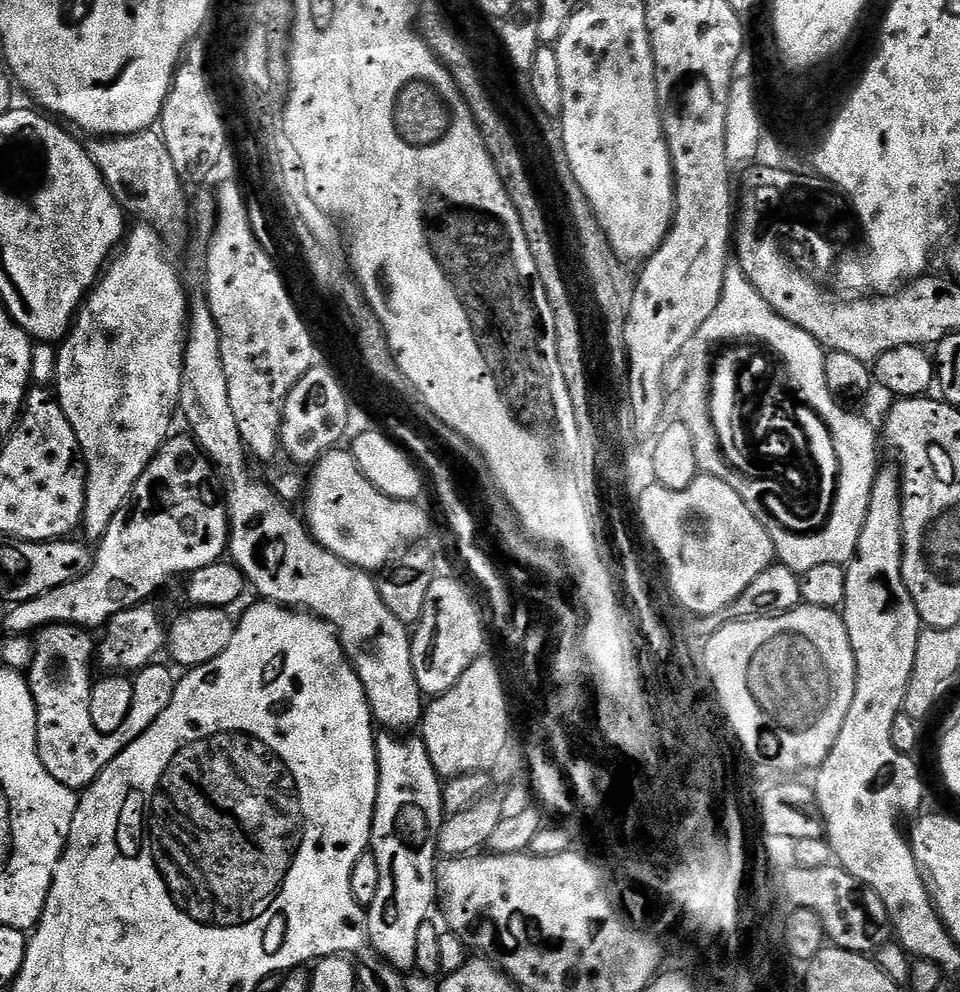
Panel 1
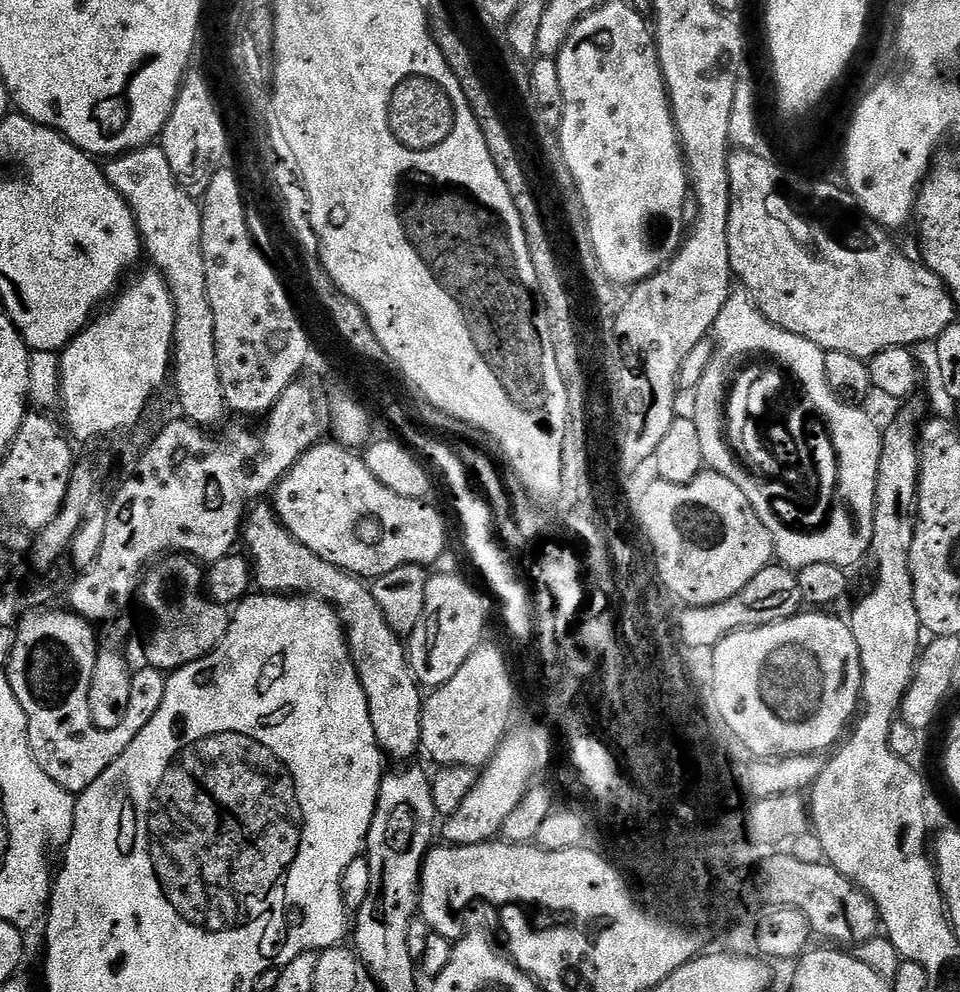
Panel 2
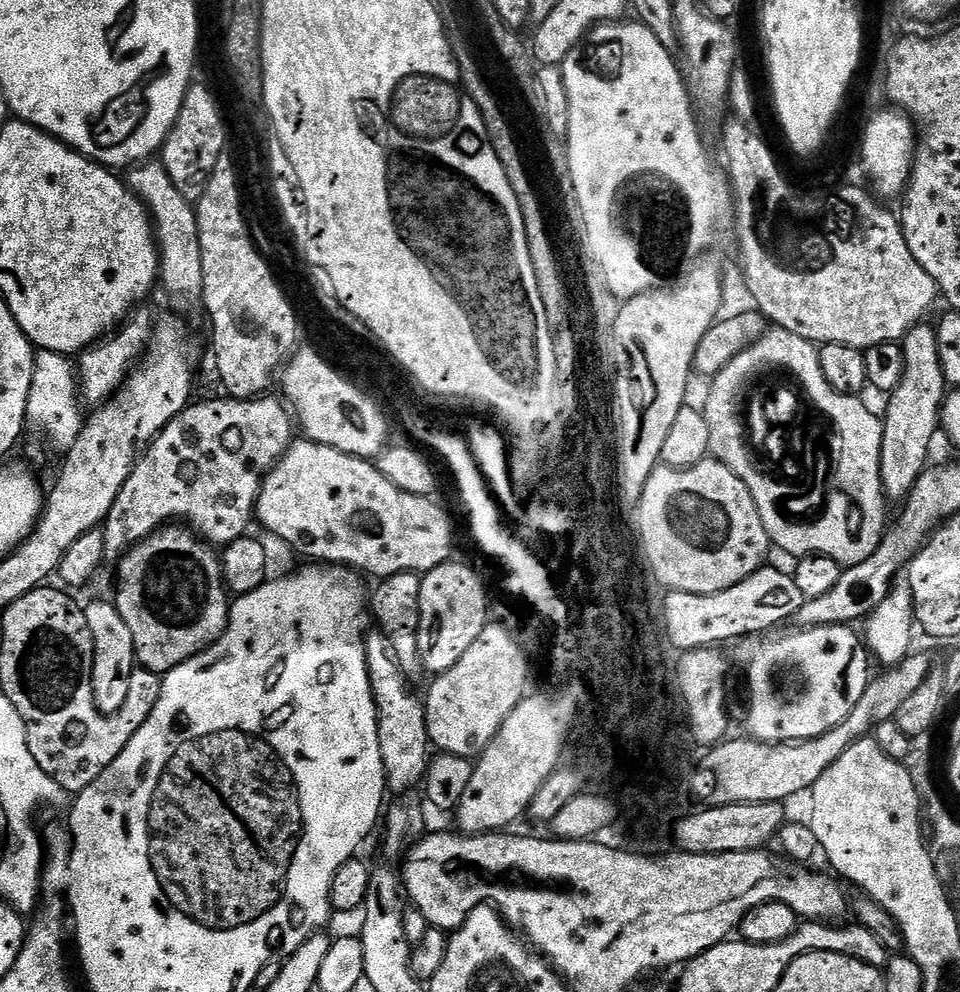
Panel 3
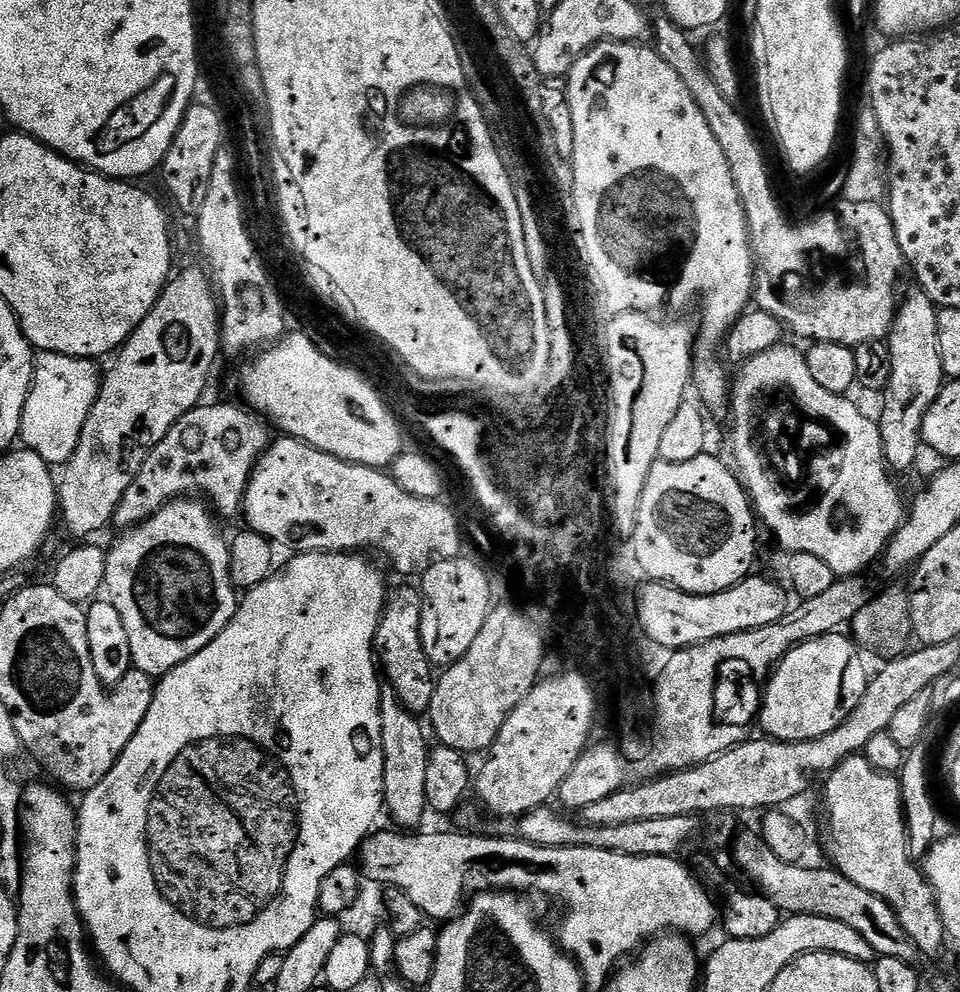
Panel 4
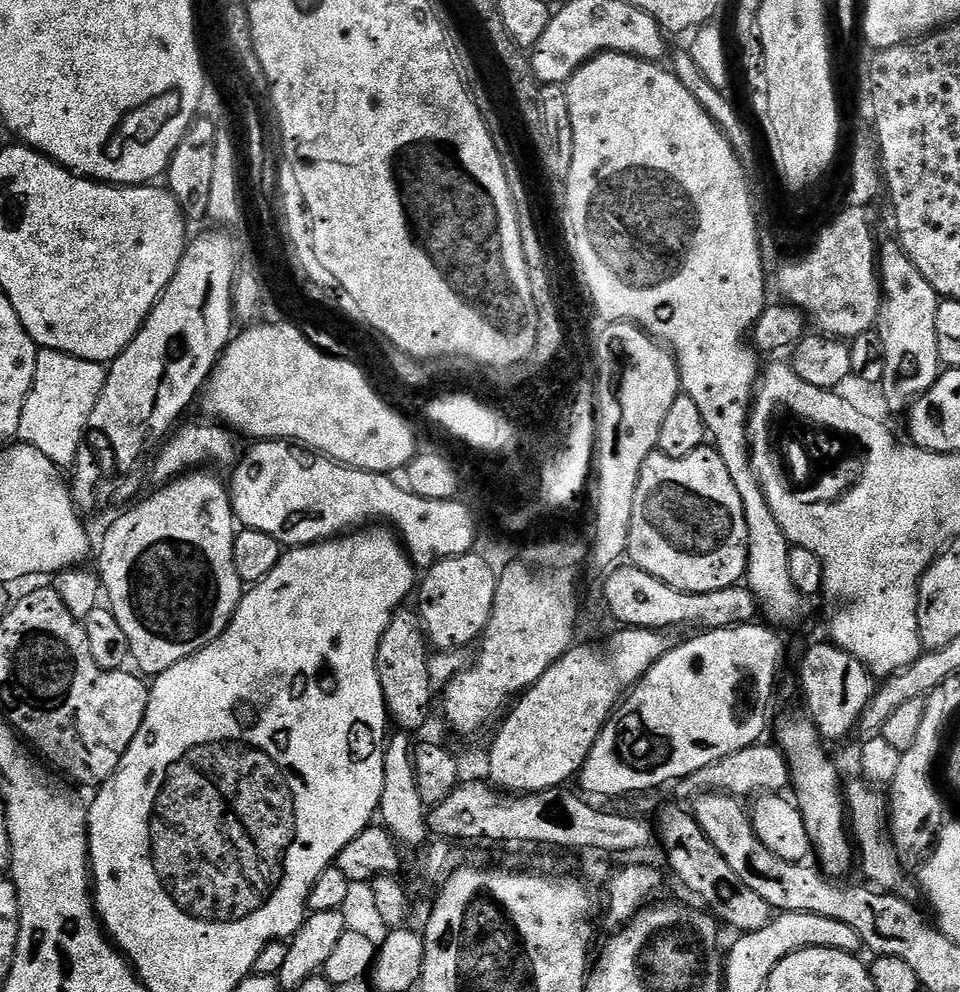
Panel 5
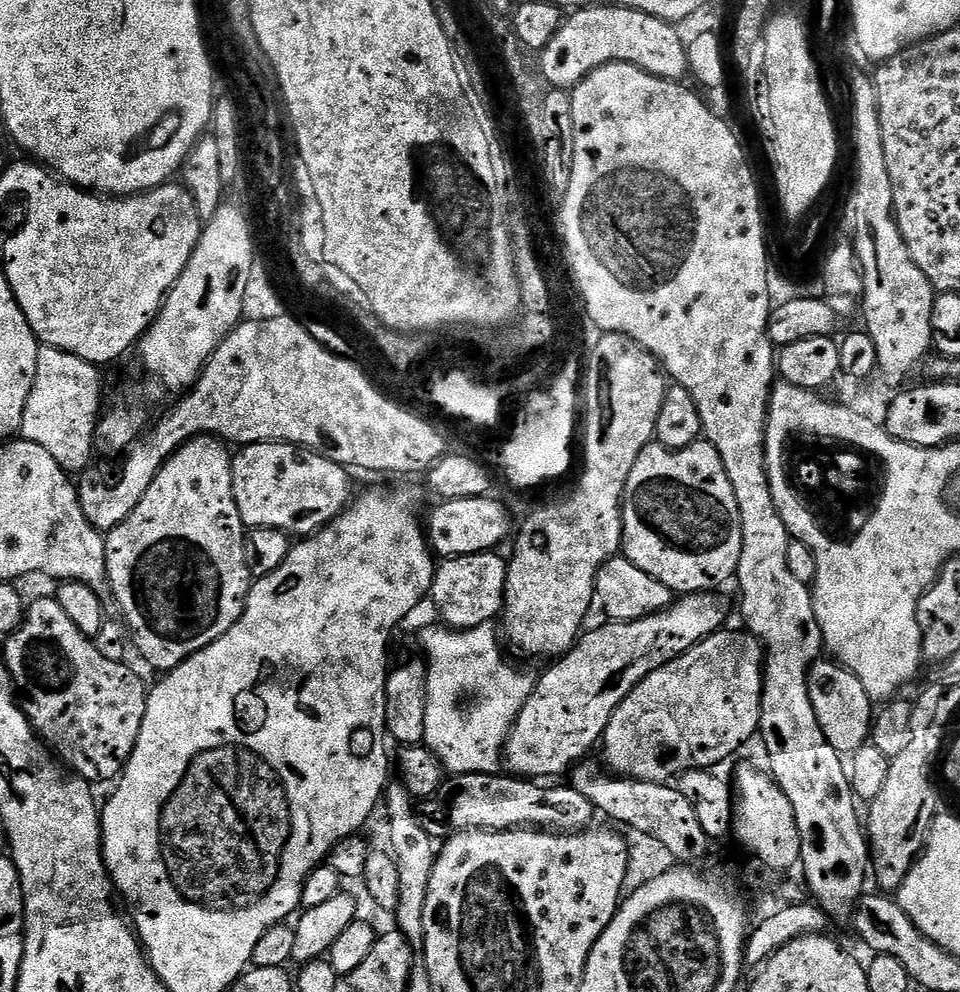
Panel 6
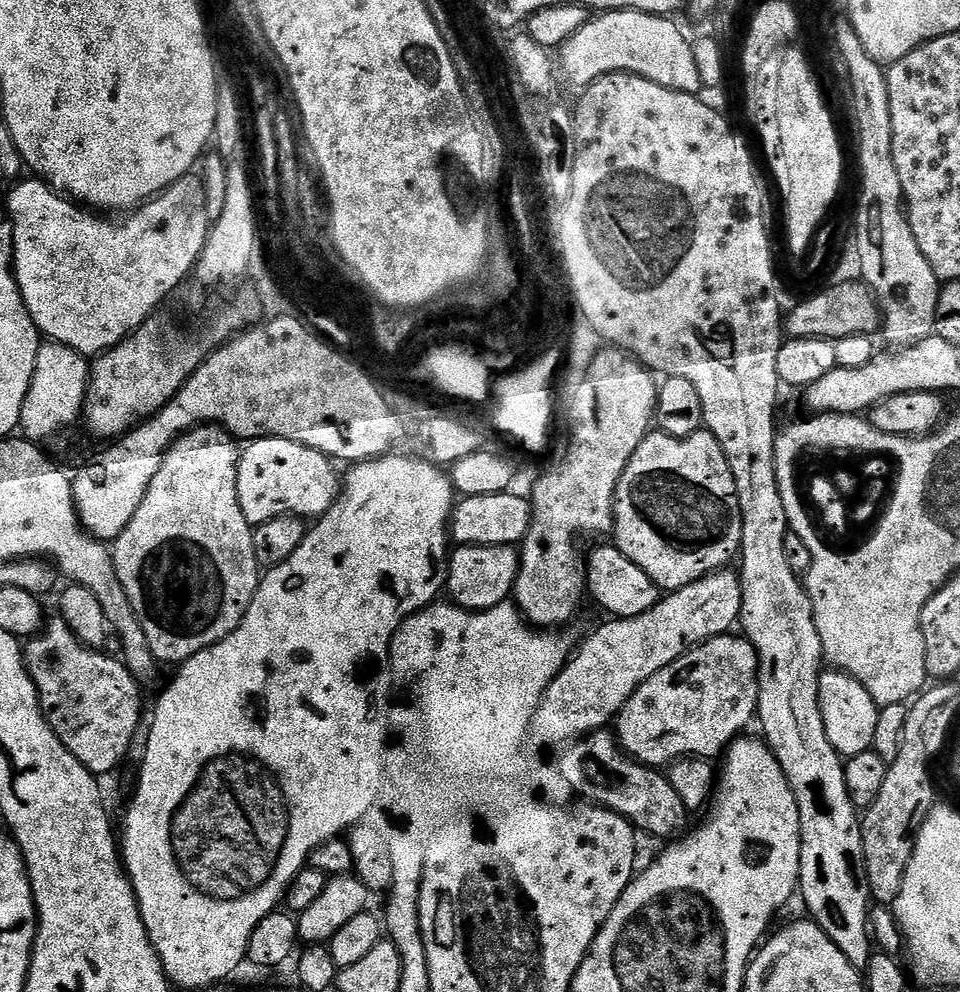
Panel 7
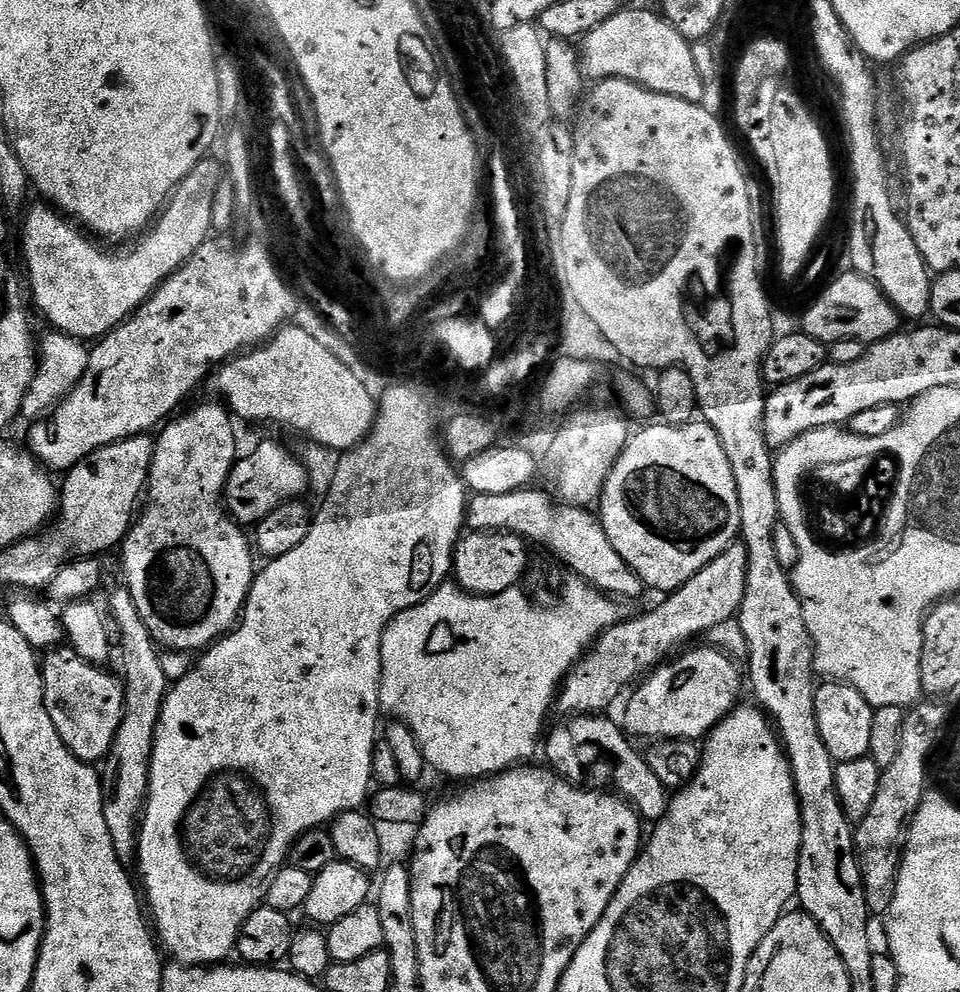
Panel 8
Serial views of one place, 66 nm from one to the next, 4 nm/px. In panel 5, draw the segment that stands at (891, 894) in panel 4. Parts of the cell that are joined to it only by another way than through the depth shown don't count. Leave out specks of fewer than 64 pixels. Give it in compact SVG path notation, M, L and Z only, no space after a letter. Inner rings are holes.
M863 778L847 781L846 811L850 821L850 835L858 853L858 868L864 871L869 885L880 890L895 890L900 894L914 888L914 884L904 877L905 865L900 863L898 854L892 845L892 837L888 835L888 798L879 787L869 784Z

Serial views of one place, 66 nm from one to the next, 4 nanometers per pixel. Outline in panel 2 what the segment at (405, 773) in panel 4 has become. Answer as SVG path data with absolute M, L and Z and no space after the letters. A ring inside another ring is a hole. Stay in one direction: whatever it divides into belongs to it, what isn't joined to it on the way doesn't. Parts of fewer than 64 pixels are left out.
M257 503L249 511L242 529L242 544L248 547L246 552L257 589L268 594L317 596L339 612L348 637L348 653L366 694L376 744L387 759L389 756L392 760L404 760L400 762L411 761L408 759L421 751L424 696L408 664L405 641L386 622L378 602L374 602L371 587L361 577L343 572L338 566L318 558L314 550L306 550L306 546L294 539L290 530L286 530L283 522L276 517L271 503Z

